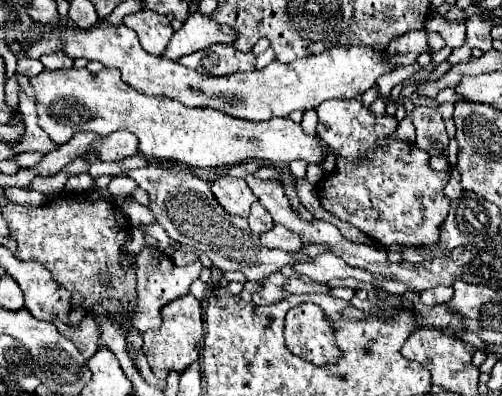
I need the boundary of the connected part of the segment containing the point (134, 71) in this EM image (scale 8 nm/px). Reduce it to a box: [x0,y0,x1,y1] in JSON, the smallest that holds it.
[60,25,396,121]

